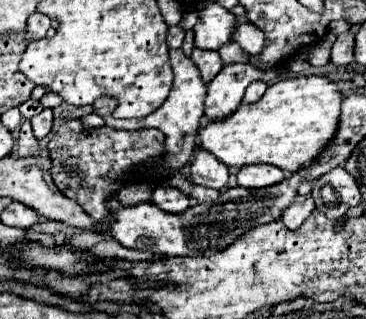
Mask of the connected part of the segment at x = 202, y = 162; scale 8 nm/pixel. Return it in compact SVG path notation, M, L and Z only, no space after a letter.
M196 149L190 173L192 173L194 183L216 189L216 191L222 191L228 183L228 167L220 163L218 159L214 159L214 155L202 149Z

